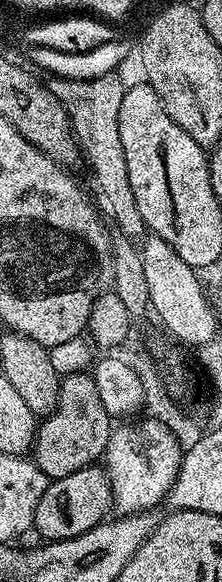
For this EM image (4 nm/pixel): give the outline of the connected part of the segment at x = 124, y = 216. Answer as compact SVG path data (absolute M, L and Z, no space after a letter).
M115 72L103 77L88 80L52 79L51 93L65 106L71 123L71 133L79 144L82 159L87 159L91 172L95 175L95 184L103 195L105 203L111 207L111 216L115 219L118 235L139 242L148 235L149 229L137 210L137 198L133 198L133 186L129 186L129 170L125 166L125 149L121 147L121 98L125 83Z

